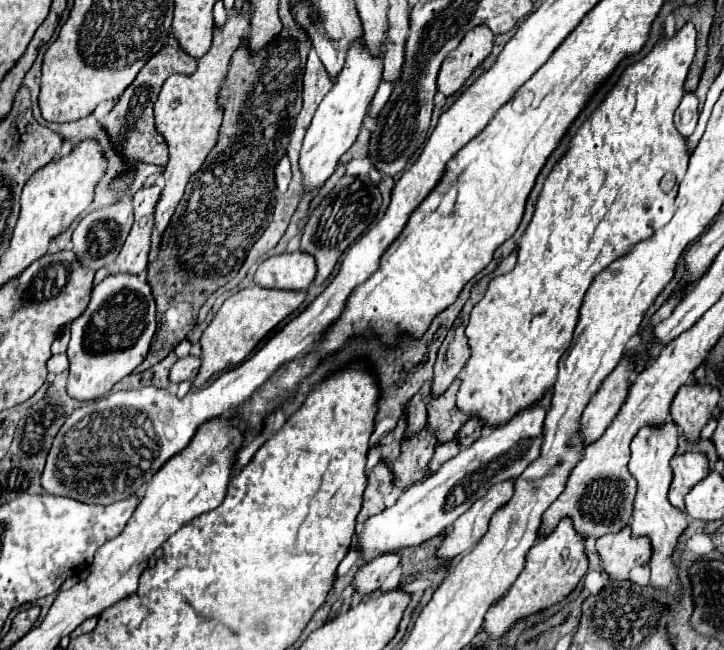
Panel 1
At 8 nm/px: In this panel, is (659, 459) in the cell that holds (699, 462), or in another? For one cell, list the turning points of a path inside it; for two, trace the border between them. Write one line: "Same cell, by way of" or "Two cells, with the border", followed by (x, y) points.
Two cells, with the border (675, 455), (670, 462), (673, 480), (669, 491), (669, 501), (672, 506), (685, 511)

